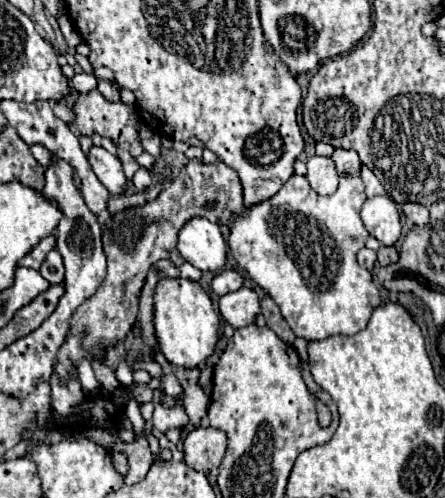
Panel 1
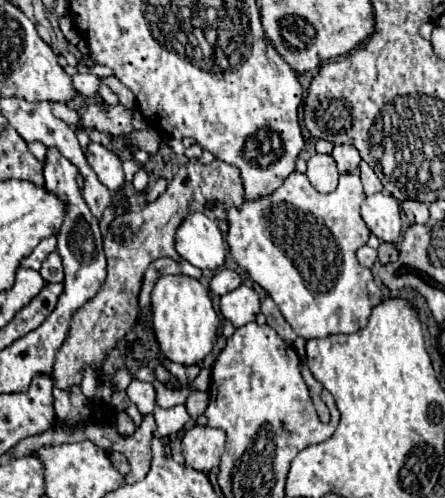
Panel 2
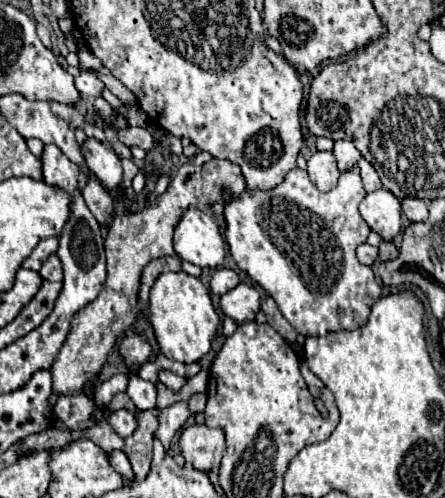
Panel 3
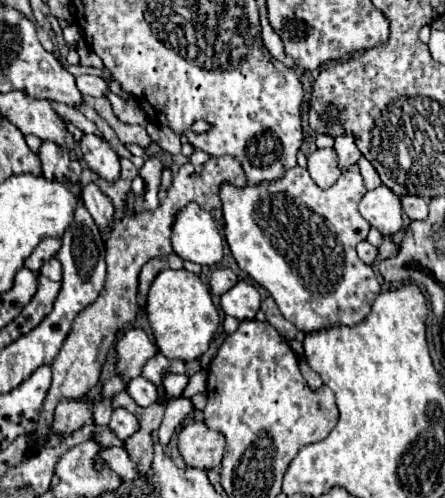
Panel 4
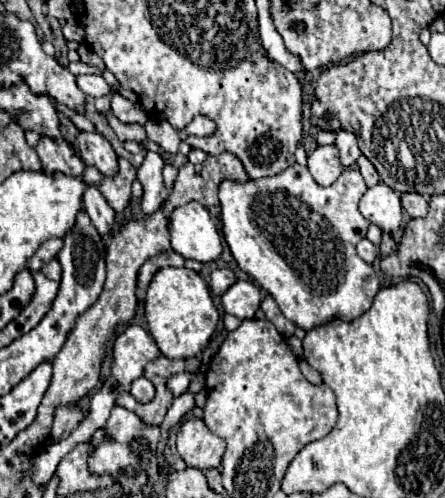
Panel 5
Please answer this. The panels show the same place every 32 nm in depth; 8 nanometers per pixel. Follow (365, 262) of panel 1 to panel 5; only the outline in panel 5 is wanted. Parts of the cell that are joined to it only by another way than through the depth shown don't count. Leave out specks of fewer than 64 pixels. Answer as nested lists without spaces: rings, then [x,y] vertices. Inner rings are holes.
[[[360,240],[360,244],[356,246],[356,252],[358,252],[358,256],[364,260],[364,262],[368,262],[368,264],[372,264],[374,262],[374,258],[378,256],[378,246],[374,246],[370,240]]]

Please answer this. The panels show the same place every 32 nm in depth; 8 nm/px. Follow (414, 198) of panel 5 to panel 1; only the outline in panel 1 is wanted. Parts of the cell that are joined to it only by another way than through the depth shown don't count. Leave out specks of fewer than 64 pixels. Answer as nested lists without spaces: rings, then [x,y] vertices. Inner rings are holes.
[[[406,202],[406,204],[402,206],[402,212],[404,212],[404,216],[406,216],[414,226],[426,226],[426,224],[428,224],[428,208],[426,208],[426,206]]]

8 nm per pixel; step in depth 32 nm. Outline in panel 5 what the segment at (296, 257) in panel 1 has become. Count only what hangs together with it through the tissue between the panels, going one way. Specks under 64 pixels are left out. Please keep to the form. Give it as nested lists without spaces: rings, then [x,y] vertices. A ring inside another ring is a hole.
[[[294,164],[280,172],[280,176],[268,180],[250,180],[244,184],[224,180],[220,184],[218,198],[222,204],[222,232],[240,270],[268,290],[282,314],[306,332],[332,320],[354,322],[370,310],[372,300],[380,290],[374,268],[356,254],[356,244],[366,238],[370,226],[370,222],[358,212],[358,202],[366,190],[368,188],[356,166],[346,168],[328,188],[320,188],[312,180],[308,168],[300,164]]]

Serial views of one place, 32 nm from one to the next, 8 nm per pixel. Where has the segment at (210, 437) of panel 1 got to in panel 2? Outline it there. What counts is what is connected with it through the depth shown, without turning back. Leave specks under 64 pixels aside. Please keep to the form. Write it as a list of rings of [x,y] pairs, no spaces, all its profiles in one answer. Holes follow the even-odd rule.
[[[194,426],[182,438],[182,452],[186,464],[206,474],[218,468],[224,448],[226,448],[226,434],[220,428]]]

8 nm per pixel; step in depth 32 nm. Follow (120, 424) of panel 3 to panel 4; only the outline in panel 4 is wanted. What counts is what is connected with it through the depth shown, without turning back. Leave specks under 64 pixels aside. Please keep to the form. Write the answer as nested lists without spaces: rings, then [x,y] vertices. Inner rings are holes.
[[[118,408],[118,410],[112,412],[112,420],[108,422],[108,426],[114,430],[114,434],[120,440],[126,440],[128,436],[132,436],[138,430],[138,420],[132,412],[128,412],[124,408]]]

